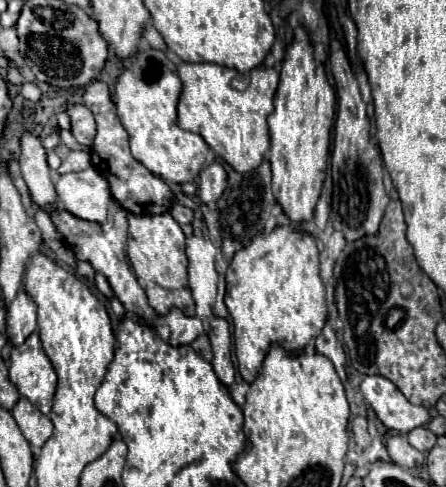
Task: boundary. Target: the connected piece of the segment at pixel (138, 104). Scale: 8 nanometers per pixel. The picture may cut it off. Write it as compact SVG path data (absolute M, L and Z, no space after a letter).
M147 48L139 50L133 58L129 68L125 68L115 84L115 106L119 100L119 120L129 134L131 154L139 160L147 170L161 176L165 182L193 182L209 152L207 142L195 134L187 132L177 126L175 112L177 102L181 96L181 78L177 74L177 66L165 56L165 52Z

